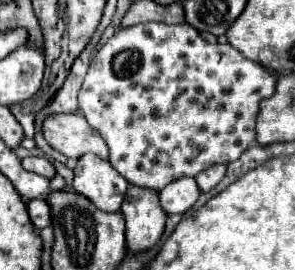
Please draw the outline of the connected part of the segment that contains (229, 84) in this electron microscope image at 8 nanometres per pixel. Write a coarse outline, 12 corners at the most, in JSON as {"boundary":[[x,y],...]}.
{"boundary":[[187,23],[121,29],[79,111],[161,191],[255,143],[275,77]]}

